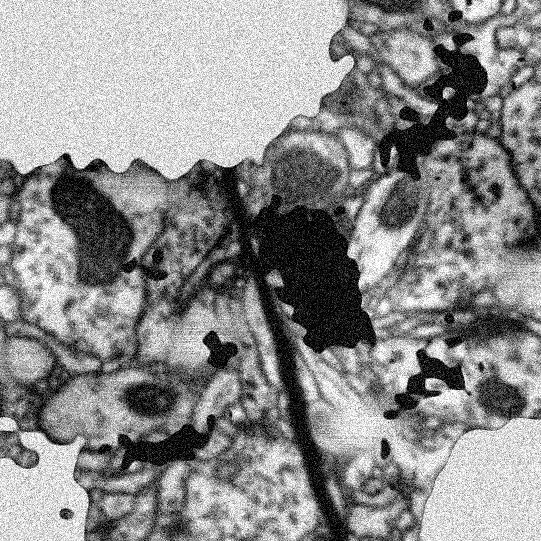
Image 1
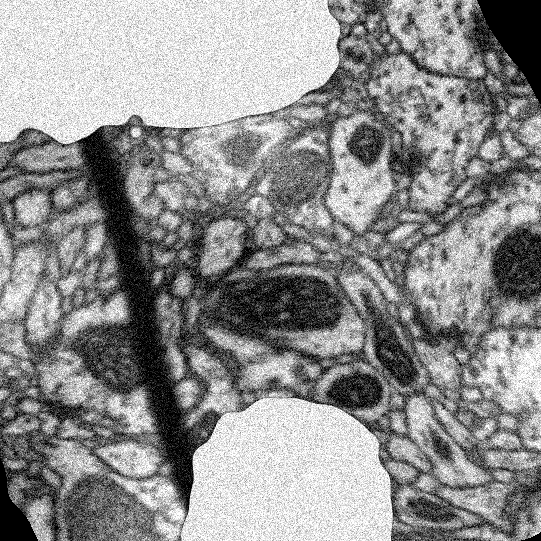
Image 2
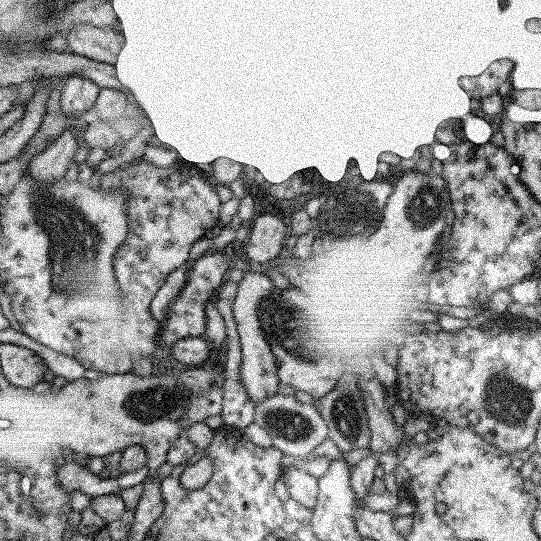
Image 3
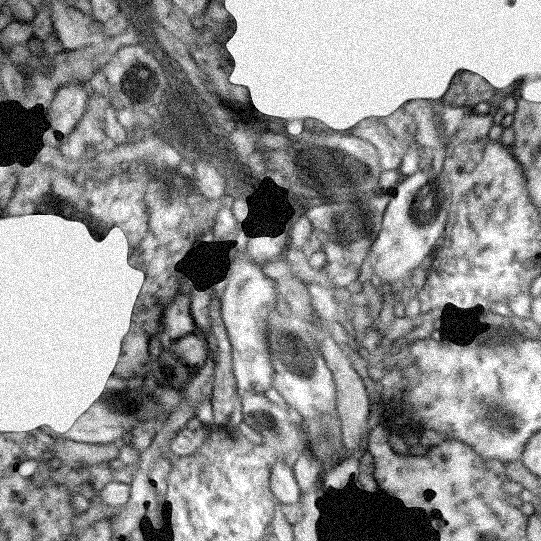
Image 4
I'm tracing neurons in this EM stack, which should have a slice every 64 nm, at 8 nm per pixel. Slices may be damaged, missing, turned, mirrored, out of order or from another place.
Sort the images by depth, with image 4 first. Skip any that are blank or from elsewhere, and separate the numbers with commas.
4, 1, 3, 2

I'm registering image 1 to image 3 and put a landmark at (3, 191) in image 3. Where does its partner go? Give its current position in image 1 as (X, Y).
(28, 185)

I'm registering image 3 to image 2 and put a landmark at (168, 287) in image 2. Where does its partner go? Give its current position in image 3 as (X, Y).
(221, 248)

